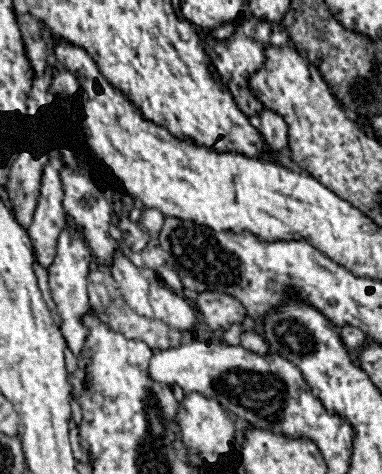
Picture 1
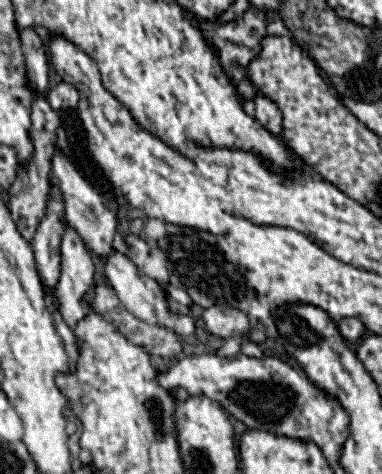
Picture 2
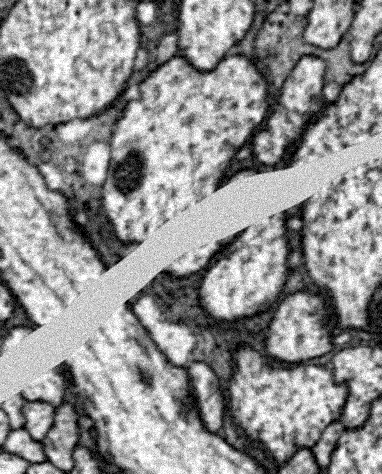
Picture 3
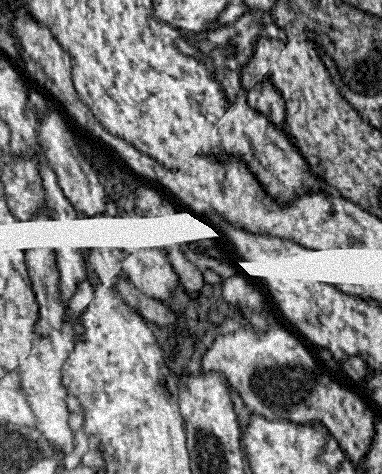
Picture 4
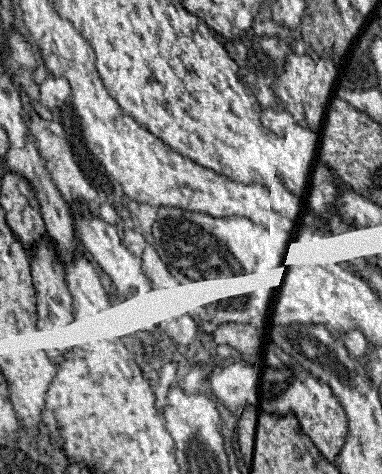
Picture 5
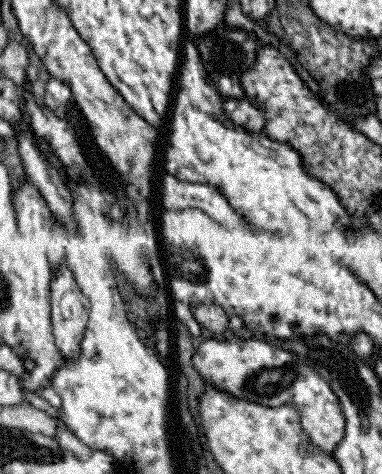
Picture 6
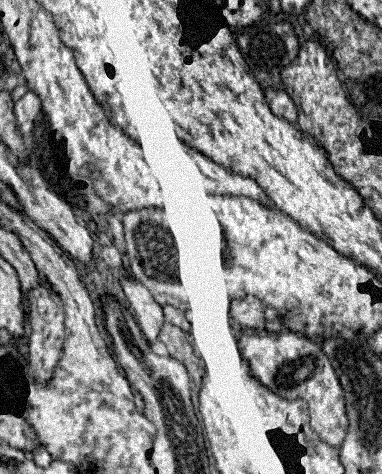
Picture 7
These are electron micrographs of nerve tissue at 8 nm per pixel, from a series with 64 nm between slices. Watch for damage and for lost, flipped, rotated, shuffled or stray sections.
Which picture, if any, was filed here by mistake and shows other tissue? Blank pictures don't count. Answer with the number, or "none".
3

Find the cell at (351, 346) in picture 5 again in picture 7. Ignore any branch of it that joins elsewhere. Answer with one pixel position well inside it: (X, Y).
(381, 342)

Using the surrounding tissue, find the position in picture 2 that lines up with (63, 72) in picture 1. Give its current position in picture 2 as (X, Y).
(68, 82)

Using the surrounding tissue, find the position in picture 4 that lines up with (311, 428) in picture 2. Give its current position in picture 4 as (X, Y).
(327, 419)

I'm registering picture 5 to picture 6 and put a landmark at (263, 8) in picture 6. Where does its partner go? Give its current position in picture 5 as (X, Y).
(297, 16)

